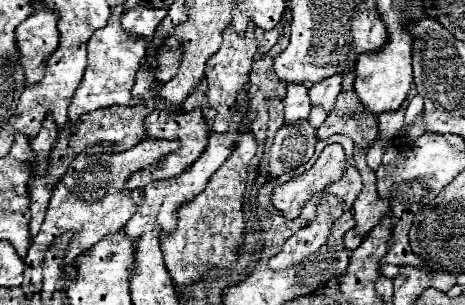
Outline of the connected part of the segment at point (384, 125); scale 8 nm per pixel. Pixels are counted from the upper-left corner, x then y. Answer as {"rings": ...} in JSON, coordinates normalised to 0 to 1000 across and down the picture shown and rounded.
{"rings":[[[860,351],[856,364],[813,377],[813,403],[817,403],[817,436],[822,436],[822,456],[826,456],[826,475],[839,475],[843,456],[852,449],[852,436],[869,410],[869,351]]]}

